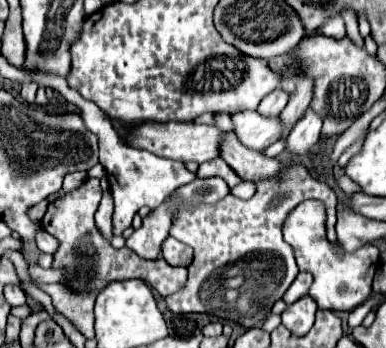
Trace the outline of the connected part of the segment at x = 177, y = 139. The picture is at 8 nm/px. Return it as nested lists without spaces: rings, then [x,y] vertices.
[[[169,121],[167,125],[143,125],[143,129],[139,129],[139,137],[135,137],[135,147],[147,149],[159,157],[167,157],[173,161],[205,163],[221,157],[223,139],[225,139],[225,131],[221,131],[219,127],[197,125],[197,123],[179,125],[175,121]]]

